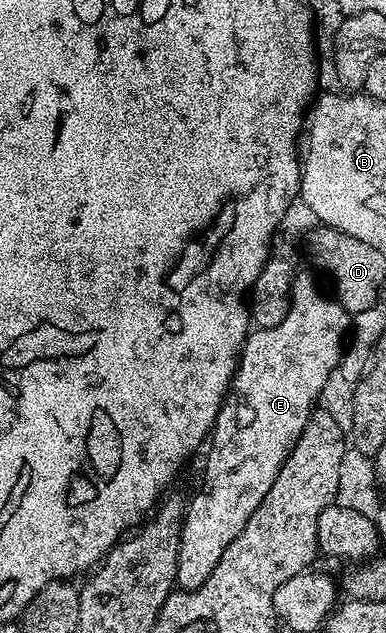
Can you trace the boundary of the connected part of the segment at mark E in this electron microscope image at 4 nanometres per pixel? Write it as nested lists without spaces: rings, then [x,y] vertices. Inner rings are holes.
[[[301,271],[298,272],[296,279],[293,281],[291,303],[283,323],[279,323],[279,327],[274,329],[254,328],[249,336],[246,337],[245,345],[241,349],[241,355],[237,358],[237,370],[233,373],[233,380],[228,393],[225,395],[225,402],[221,405],[219,415],[213,424],[213,432],[207,441],[209,454],[205,457],[205,474],[201,477],[201,490],[193,498],[188,498],[185,507],[185,522],[181,525],[181,542],[177,552],[177,585],[181,589],[197,589],[207,581],[207,575],[211,575],[211,571],[215,571],[215,563],[219,563],[219,559],[223,559],[223,551],[227,551],[227,547],[237,538],[239,531],[243,531],[243,527],[247,527],[247,519],[251,519],[251,515],[255,515],[255,507],[259,507],[259,503],[263,503],[263,495],[267,495],[267,491],[271,491],[271,483],[275,483],[275,475],[279,475],[283,463],[289,457],[289,452],[295,447],[299,435],[303,435],[303,431],[309,422],[309,417],[315,411],[315,406],[320,399],[320,392],[323,390],[323,383],[326,382],[327,377],[332,372],[339,369],[341,354],[345,352],[347,338],[350,336],[350,333],[350,313],[332,296],[326,295],[324,297],[321,294],[320,287],[317,286],[316,279],[311,274]]]

